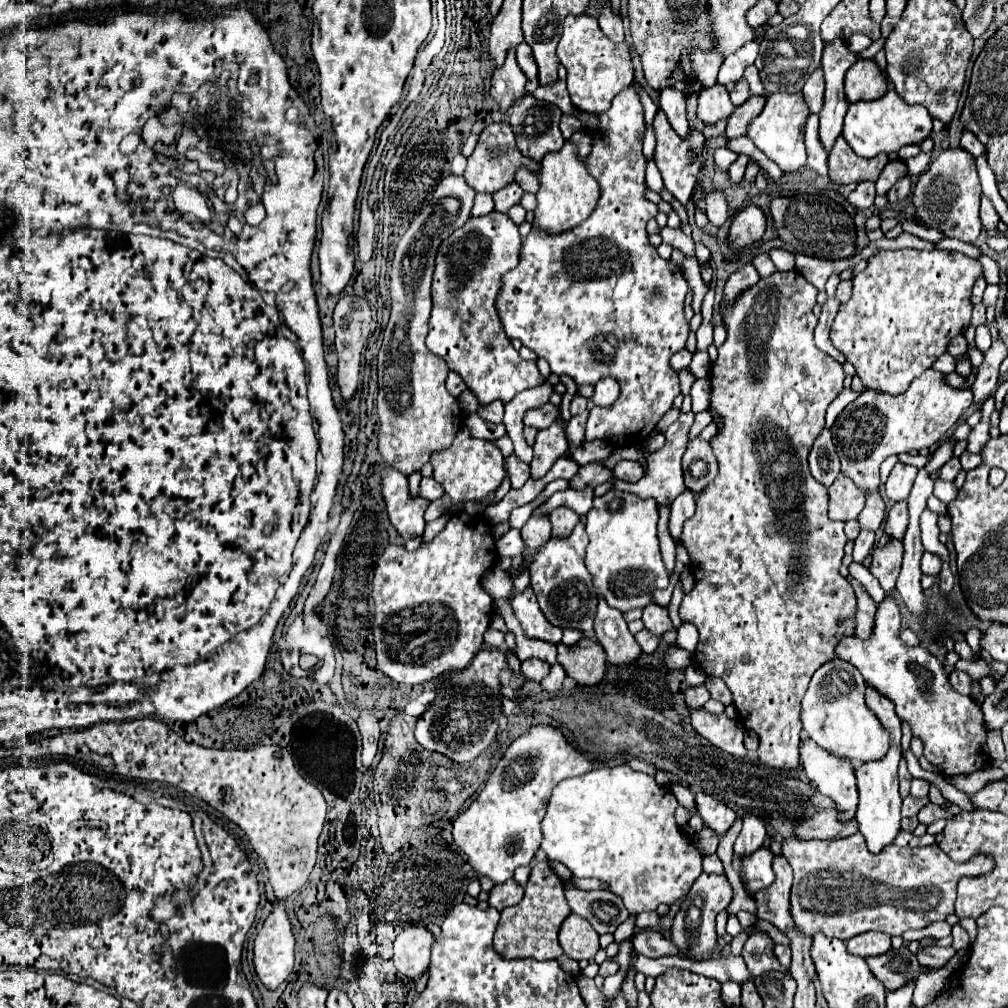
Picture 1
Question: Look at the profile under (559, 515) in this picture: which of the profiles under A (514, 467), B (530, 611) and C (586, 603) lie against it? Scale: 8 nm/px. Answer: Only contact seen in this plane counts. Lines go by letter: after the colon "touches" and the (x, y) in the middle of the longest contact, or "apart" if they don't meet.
A: apart
B: apart
C: touches (568, 534)

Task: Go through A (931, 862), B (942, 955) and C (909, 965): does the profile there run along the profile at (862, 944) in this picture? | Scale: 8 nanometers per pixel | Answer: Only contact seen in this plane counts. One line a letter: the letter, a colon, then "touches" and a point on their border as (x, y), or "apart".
A: touches (869, 931)
B: apart
C: touches (879, 953)

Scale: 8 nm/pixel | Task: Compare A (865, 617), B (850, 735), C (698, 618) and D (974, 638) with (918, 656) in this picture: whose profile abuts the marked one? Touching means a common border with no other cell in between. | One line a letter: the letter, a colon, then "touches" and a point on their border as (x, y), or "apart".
A: touches (872, 626)
B: touches (854, 667)
C: touches (838, 643)
D: apart

